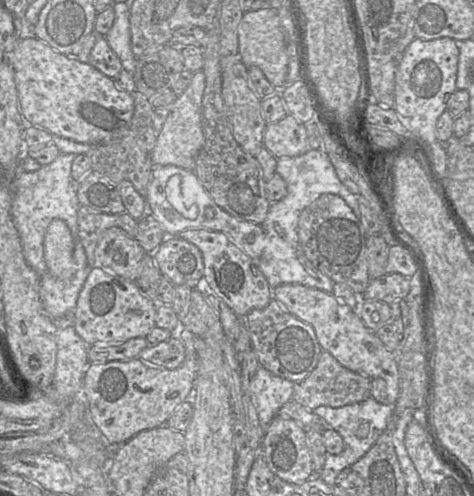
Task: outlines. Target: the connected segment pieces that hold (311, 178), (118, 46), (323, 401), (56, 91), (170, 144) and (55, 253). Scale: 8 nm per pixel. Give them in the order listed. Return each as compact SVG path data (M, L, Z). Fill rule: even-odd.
M309 150L303 155L277 159L276 173L285 181L287 195L280 201L270 205L267 217L262 227L267 236L267 246L261 257L253 260L254 265L261 271L272 289L283 284L300 284L327 293L333 292L334 282L316 269L306 258L298 238L298 220L304 208L313 203L323 194L334 194L341 197L360 220L360 207L356 197L341 183L335 169L324 151Z
M114 2L112 7L115 12L115 21L105 38L119 57L124 70L134 74L138 58L134 55L131 47L129 4Z
M322 351L315 369L294 385L291 400L313 411L319 406L339 408L369 399L371 378L345 368L329 352Z
M35 37L17 38L9 52L9 64L14 73L19 108L26 123L64 137L90 145L106 144L127 134L134 115L132 92L120 89L113 78L103 74L89 62L81 62L52 49Z
M202 71L193 73L194 75L188 88L173 104L166 108L169 114L158 134L152 154L152 160L155 166L174 165L194 171L196 157L204 144L202 99L205 90L205 75Z
M55 219L44 238L45 261L50 274L58 279L69 279L77 272L74 250L77 237L67 223Z

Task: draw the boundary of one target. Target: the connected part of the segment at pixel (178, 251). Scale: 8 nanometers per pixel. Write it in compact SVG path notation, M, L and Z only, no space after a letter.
M166 237L152 254L163 276L175 286L185 285L195 289L204 277L204 260L199 248L191 242Z

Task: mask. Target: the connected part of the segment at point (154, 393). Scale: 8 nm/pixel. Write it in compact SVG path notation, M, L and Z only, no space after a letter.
M182 324L172 332L184 344L186 351L186 357L177 369L150 365L140 358L88 366L82 390L88 401L90 416L107 443L121 445L144 430L166 425L179 405L190 400L199 371L195 335Z

